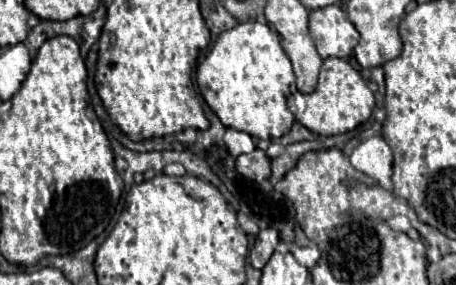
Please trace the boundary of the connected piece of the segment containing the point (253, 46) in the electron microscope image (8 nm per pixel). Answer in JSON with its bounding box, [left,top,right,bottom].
[197,20,297,140]

